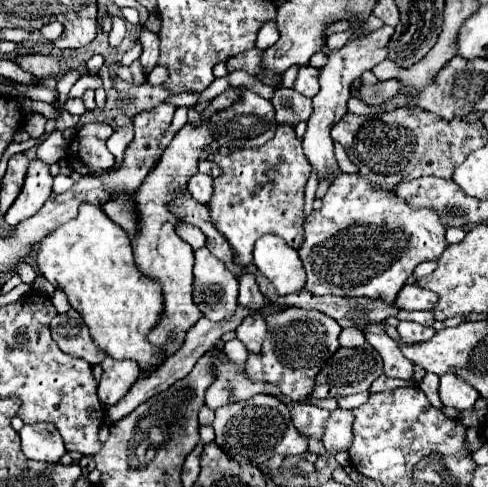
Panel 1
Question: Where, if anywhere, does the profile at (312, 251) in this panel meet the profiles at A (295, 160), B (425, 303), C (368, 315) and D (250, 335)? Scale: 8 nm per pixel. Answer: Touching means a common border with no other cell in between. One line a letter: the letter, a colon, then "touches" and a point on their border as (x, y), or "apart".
A: touches (301, 233)
B: touches (398, 292)
C: touches (348, 296)
D: apart

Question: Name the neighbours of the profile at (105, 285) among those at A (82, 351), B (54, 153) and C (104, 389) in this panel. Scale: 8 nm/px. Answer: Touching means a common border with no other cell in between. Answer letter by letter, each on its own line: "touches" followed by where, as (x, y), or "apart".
A: touches (91, 335)
B: apart
C: touches (125, 358)

